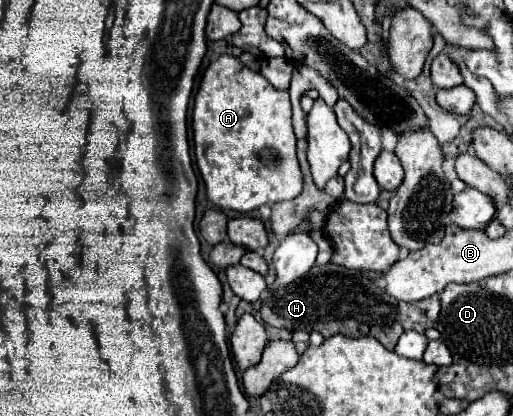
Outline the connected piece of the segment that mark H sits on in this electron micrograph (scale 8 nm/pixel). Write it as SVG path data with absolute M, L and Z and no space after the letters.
M315 265L305 277L301 277L299 281L291 283L289 287L281 287L275 293L271 293L271 297L261 305L261 319L271 325L271 327L283 327L289 331L319 331L323 337L333 337L333 335L345 335L345 337L363 337L363 335L371 335L377 341L381 341L387 349L393 349L399 335L407 329L413 329L417 333L425 333L425 321L429 327L435 327L437 317L439 317L441 305L439 305L439 297L433 295L429 299L417 301L417 303L401 303L397 299L393 299L385 289L381 289L381 285L377 285L373 279L369 279L367 275L359 273L359 271L349 271L341 265Z

